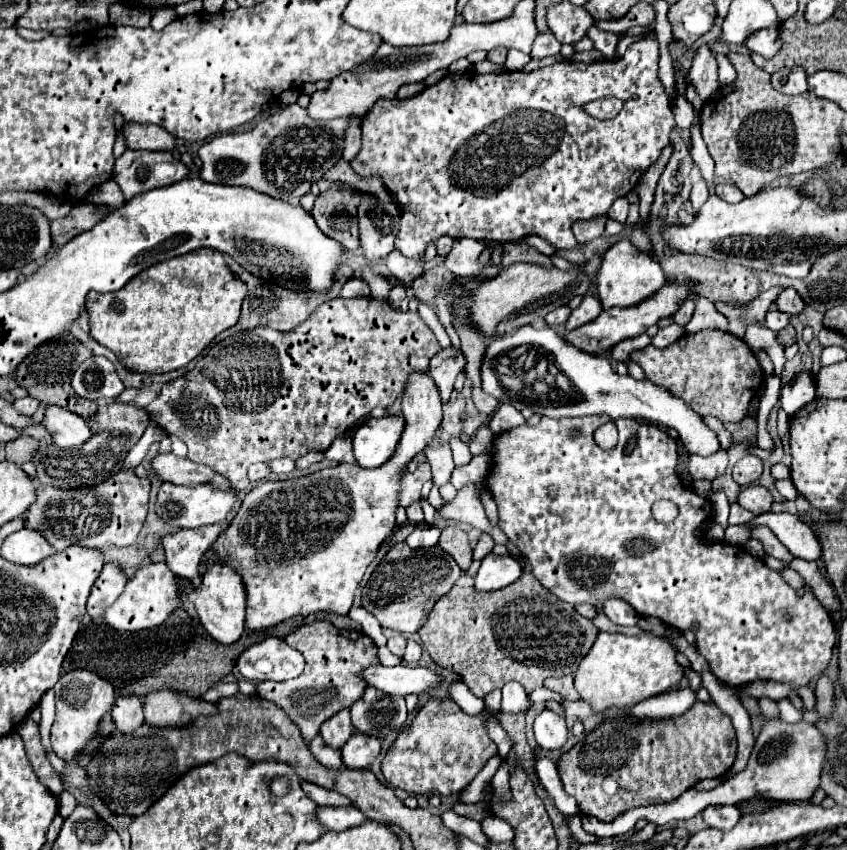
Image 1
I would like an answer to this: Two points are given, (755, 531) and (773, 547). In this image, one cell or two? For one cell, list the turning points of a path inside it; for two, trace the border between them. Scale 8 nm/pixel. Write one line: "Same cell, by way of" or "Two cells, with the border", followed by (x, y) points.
Same cell, by way of (766, 537)

